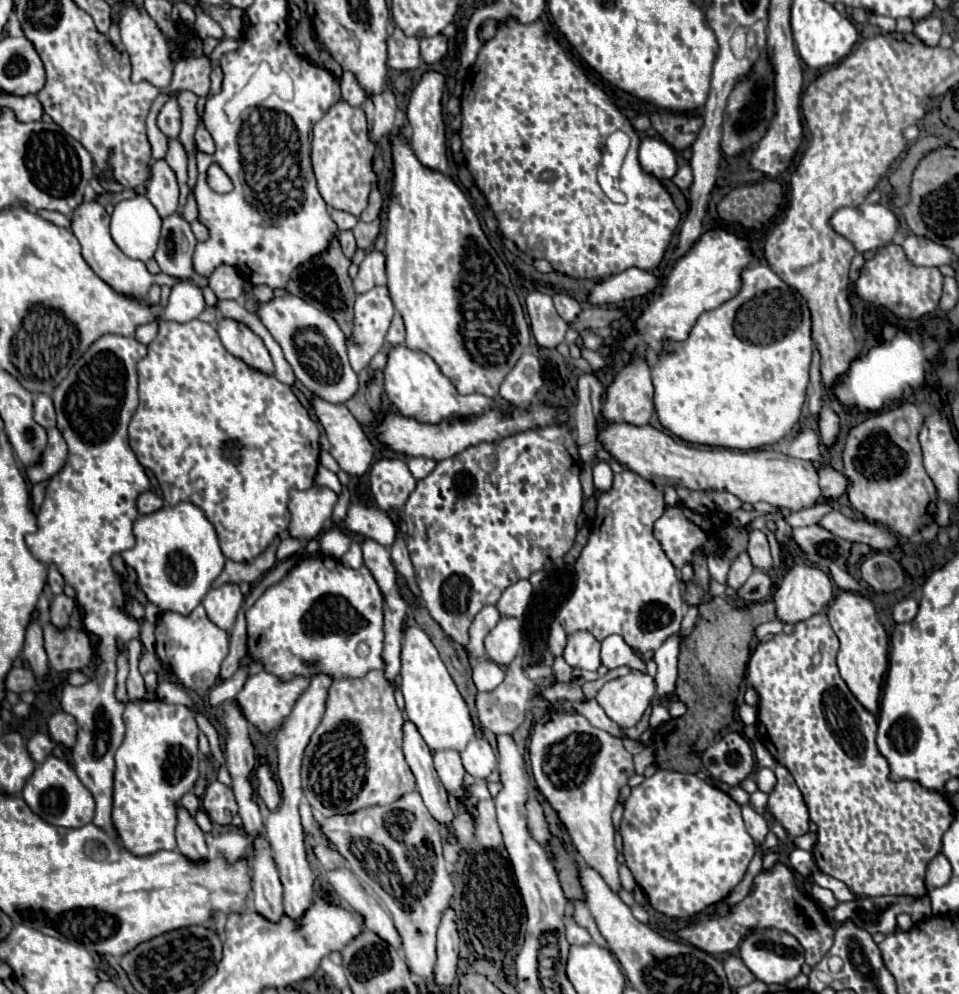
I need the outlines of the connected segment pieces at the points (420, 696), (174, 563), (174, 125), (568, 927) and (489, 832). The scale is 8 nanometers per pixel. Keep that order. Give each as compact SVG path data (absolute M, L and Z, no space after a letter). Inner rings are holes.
M417 624L403 630L401 644L401 692L405 696L407 718L417 726L425 744L433 752L449 748L463 752L467 742L475 738L475 728L469 716L469 708L461 698L453 678L449 676L437 648Z
M183 502L177 508L163 506L153 514L139 516L133 524L133 534L137 544L121 552L121 558L137 572L137 584L147 600L163 612L191 614L227 562L205 512L191 502Z
M177 96L167 100L163 104L163 108L159 110L159 116L157 116L157 126L163 134L167 134L169 138L177 138L179 136L179 130L181 130L181 116L179 116L179 105L177 102Z
M565 914L565 934L567 934L569 944L589 944L591 942L591 934L583 926L577 926L571 914Z
M481 800L477 804L477 828L475 838L481 846L495 846L501 844L501 830L497 826L495 806L493 800Z

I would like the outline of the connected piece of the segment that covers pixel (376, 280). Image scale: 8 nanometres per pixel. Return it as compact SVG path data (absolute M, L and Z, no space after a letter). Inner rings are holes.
M369 250L367 258L359 266L359 274L353 280L355 292L367 292L377 284L385 284L385 254L379 250Z

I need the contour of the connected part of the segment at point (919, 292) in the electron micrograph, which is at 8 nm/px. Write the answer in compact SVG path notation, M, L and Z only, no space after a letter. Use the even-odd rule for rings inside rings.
M889 244L887 248L881 248L871 260L865 262L861 276L855 282L855 294L875 306L887 306L901 318L917 320L923 314L929 314L937 308L941 286L943 276L937 268L917 268L905 258L901 246Z

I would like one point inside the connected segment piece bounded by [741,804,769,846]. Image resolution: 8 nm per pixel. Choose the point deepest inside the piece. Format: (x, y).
(756, 826)

